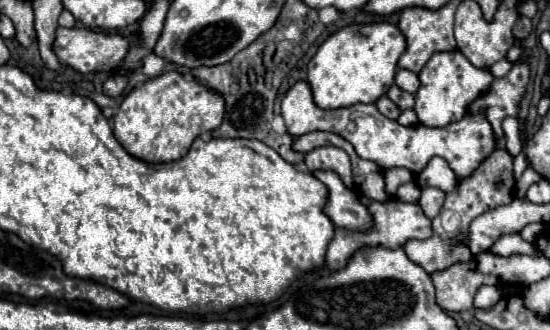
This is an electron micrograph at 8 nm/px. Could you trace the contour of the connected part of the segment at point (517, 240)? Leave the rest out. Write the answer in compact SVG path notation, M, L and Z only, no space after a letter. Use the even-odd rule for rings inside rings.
M504 234L492 244L488 252L492 252L494 256L516 256L516 254L534 254L534 248L530 242L524 242L518 234Z

